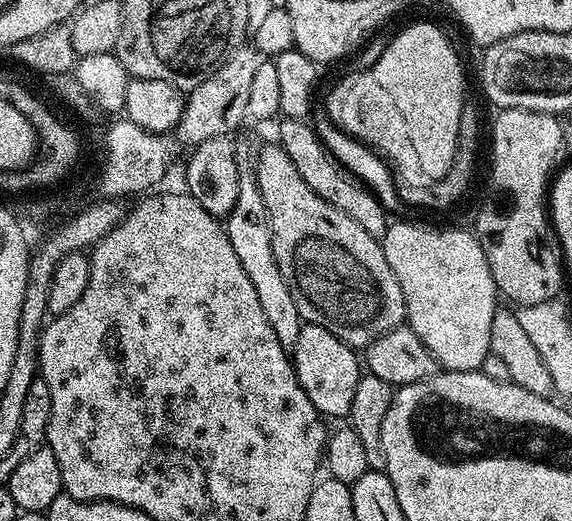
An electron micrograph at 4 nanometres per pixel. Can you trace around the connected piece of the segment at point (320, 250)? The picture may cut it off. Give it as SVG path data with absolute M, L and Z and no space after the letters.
M278 143L264 145L261 149L259 146L254 157L254 172L258 191L262 191L262 203L266 203L266 215L270 219L274 259L278 259L282 279L286 279L286 287L290 287L290 295L294 295L294 303L298 303L298 311L305 322L326 327L326 331L338 335L338 339L357 351L363 350L386 331L405 324L402 287L398 287L398 279L394 279L390 263L386 263L383 244L362 231L350 215L338 211L338 207L326 203L326 199L310 191L306 179L298 175L298 167L290 163L290 155L286 155Z

